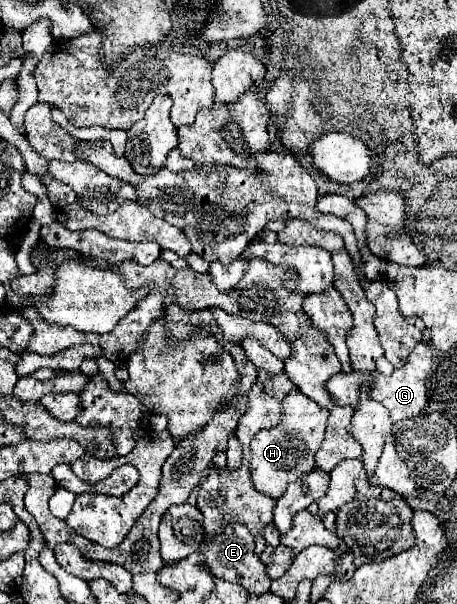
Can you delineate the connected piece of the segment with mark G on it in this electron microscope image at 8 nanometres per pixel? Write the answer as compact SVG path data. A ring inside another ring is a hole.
M418 343L414 347L414 351L410 353L410 359L406 361L404 367L394 369L392 375L382 375L376 373L376 385L370 391L370 397L380 401L392 415L392 421L402 421L408 417L416 417L424 411L426 403L428 403L428 395L426 395L426 381L432 373L432 347L428 343Z

